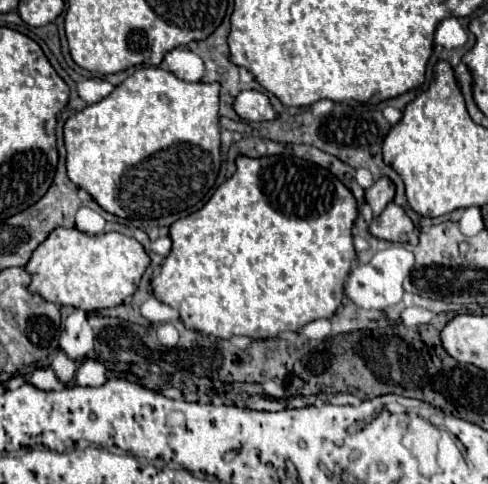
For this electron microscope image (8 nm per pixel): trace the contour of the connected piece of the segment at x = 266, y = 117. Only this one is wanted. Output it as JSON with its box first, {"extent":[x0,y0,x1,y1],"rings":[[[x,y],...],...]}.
{"extent":[234,91,276,121],"rings":[[[242,91],[234,101],[234,111],[246,121],[274,121],[276,113],[266,93]]]}

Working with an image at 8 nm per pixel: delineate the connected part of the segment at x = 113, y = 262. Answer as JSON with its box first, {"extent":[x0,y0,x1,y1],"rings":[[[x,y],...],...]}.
{"extent":[26,229,150,311],"rings":[[[54,229],[48,239],[34,251],[26,265],[32,275],[30,291],[38,293],[54,305],[72,305],[82,311],[116,307],[130,299],[140,285],[140,279],[150,265],[144,247],[122,233],[88,235],[78,229]]]}

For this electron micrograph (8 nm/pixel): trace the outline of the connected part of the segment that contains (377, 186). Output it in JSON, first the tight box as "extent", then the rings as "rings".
{"extent":[366,177,396,217],"rings":[[[382,177],[370,189],[366,189],[366,203],[372,207],[374,217],[378,217],[384,211],[384,207],[394,199],[394,193],[396,187],[390,181],[390,177]]]}

